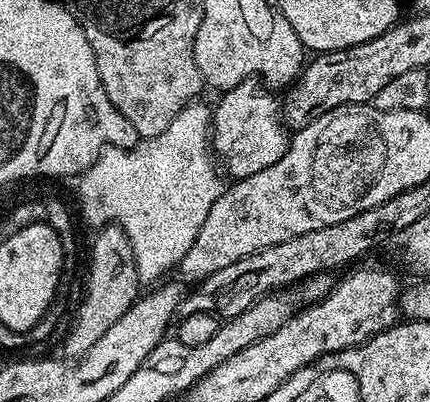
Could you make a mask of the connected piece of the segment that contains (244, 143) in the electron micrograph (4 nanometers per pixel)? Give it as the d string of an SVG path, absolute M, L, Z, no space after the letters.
M251 79L222 91L221 101L211 112L211 148L220 167L226 173L229 171L234 181L251 178L251 174L275 166L289 149L291 136L281 118L278 97L276 100L273 96L264 96L260 87L262 85L256 79Z

